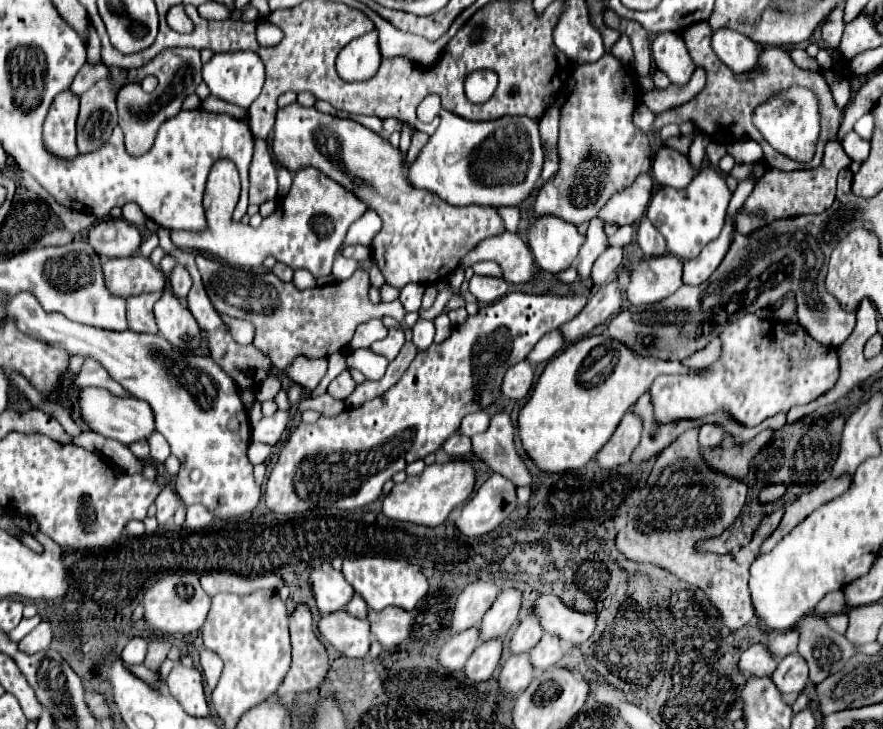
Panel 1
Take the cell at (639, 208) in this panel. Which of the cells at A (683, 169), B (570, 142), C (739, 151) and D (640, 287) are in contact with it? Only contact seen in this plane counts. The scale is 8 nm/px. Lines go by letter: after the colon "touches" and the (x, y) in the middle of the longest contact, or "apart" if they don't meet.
A: touches (653, 178)
B: touches (620, 191)
C: apart
D: apart

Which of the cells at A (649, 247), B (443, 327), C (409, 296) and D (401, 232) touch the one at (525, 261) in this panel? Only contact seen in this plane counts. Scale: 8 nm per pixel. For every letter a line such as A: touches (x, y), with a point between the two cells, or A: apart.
A: apart
B: apart
C: apart
D: touches (476, 244)

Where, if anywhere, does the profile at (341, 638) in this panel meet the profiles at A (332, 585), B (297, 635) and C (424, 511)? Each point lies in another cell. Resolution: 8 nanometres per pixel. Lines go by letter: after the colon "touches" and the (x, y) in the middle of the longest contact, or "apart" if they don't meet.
A: touches (333, 612)
B: touches (321, 636)
C: apart

